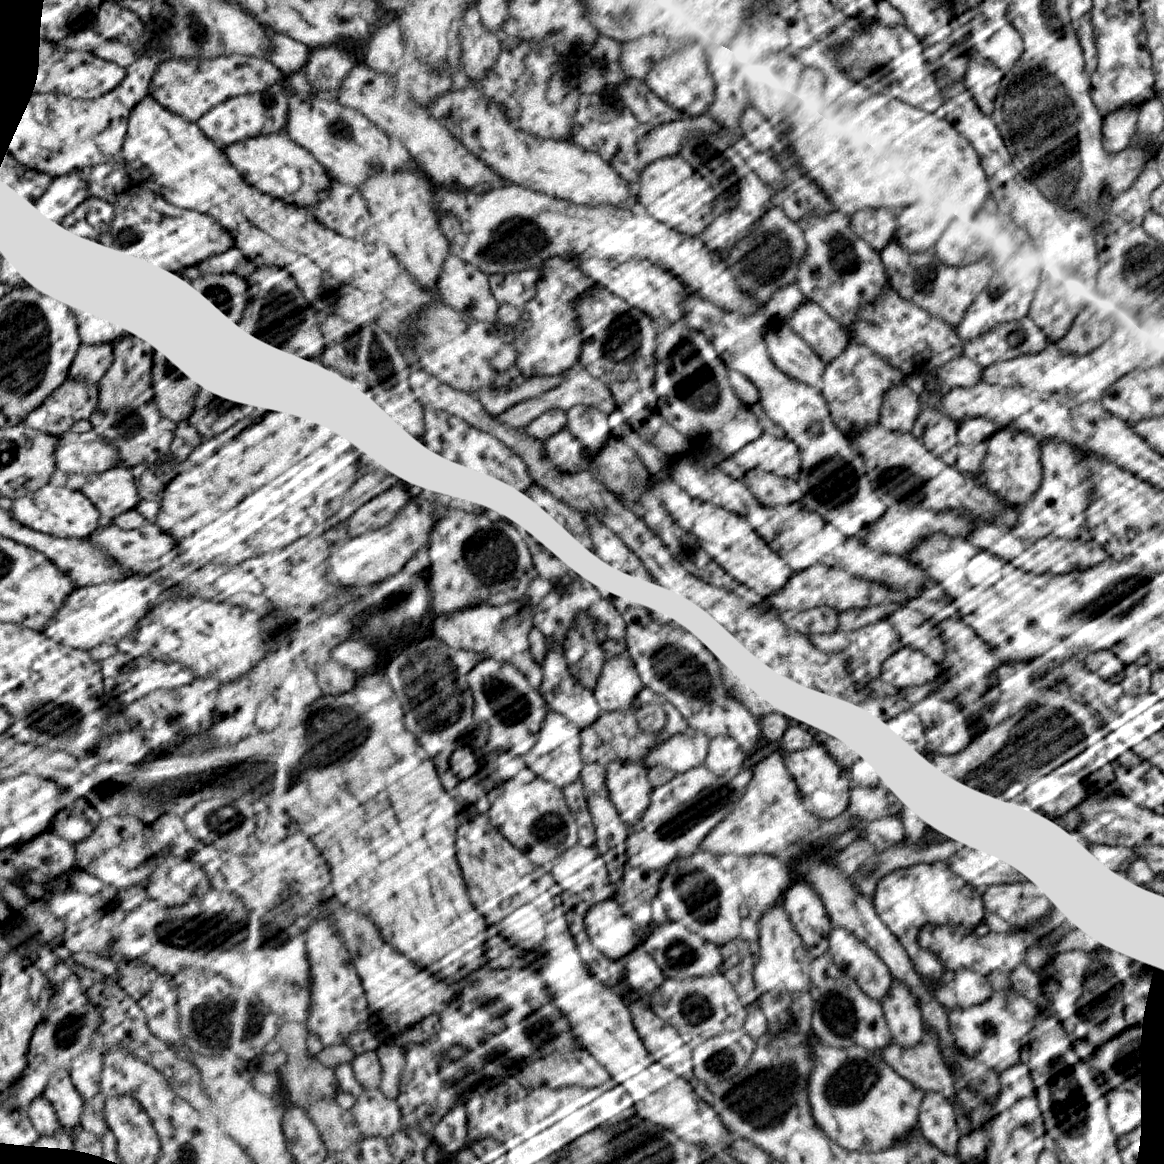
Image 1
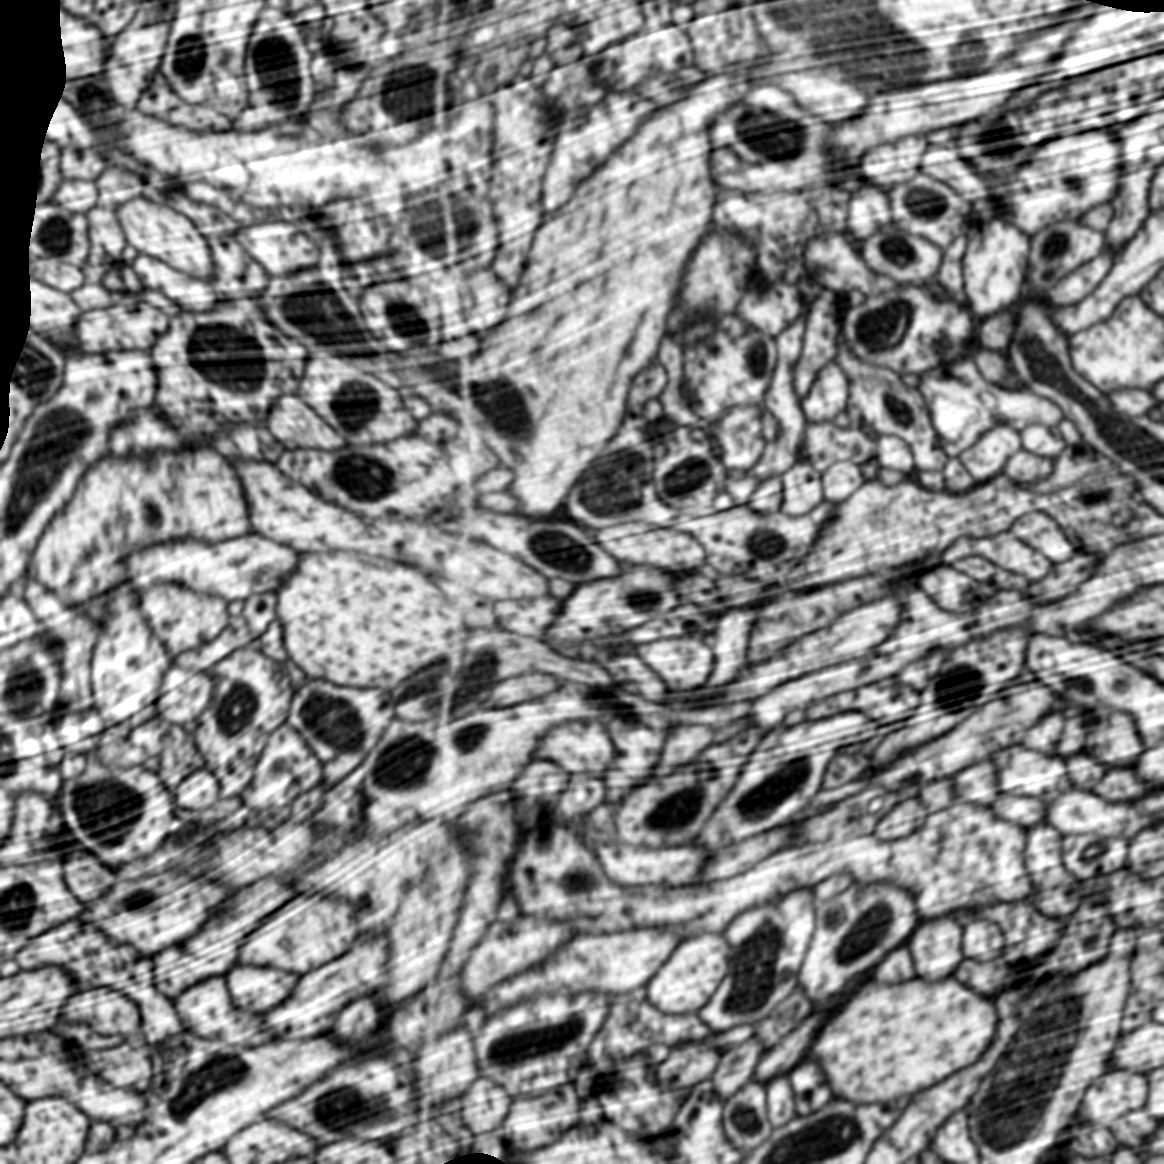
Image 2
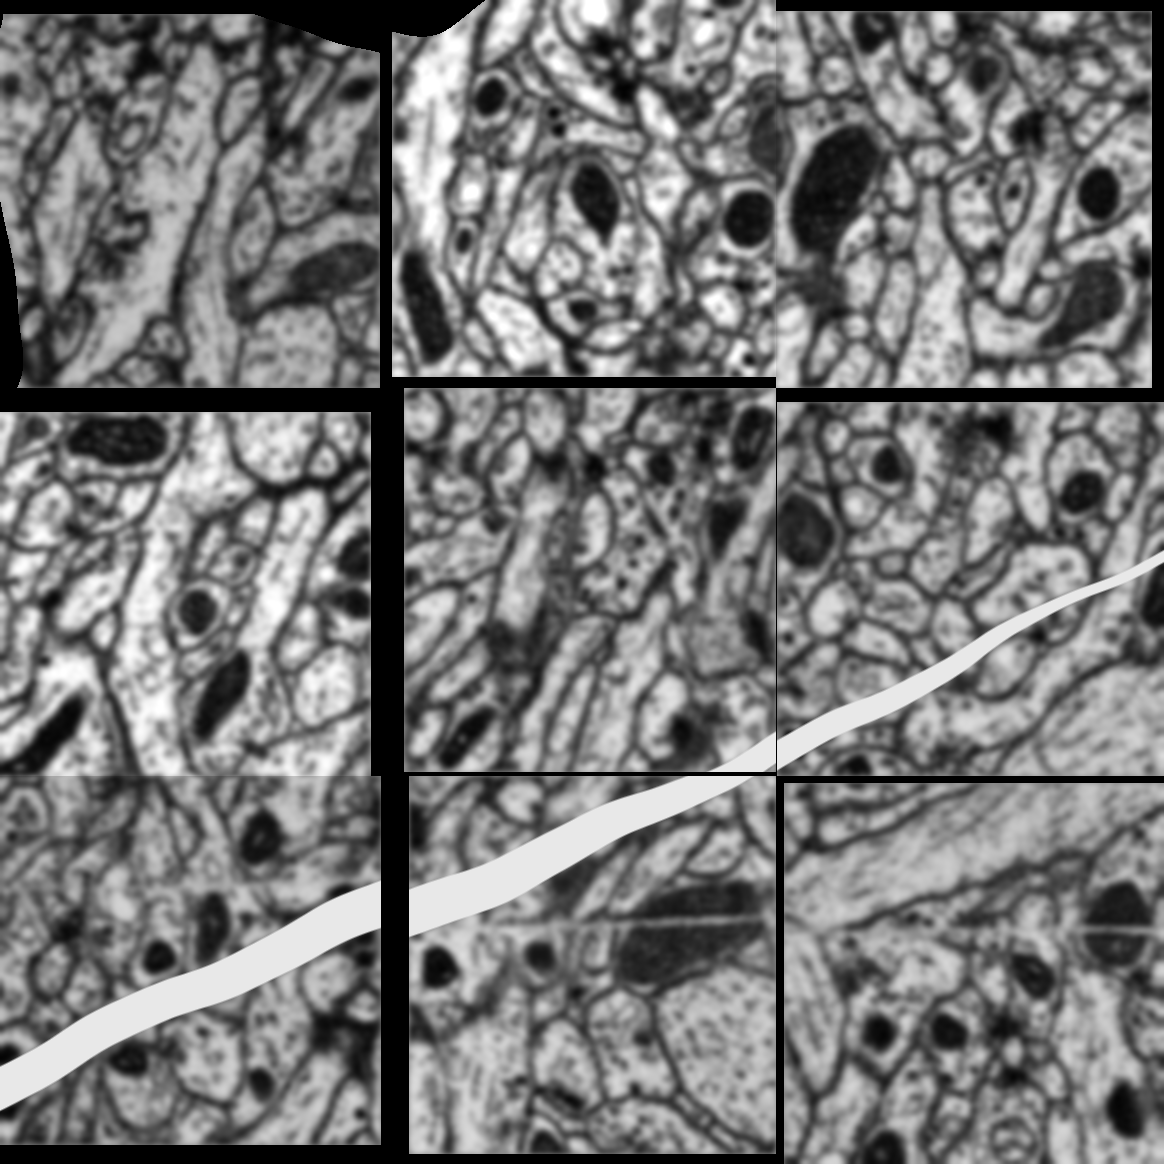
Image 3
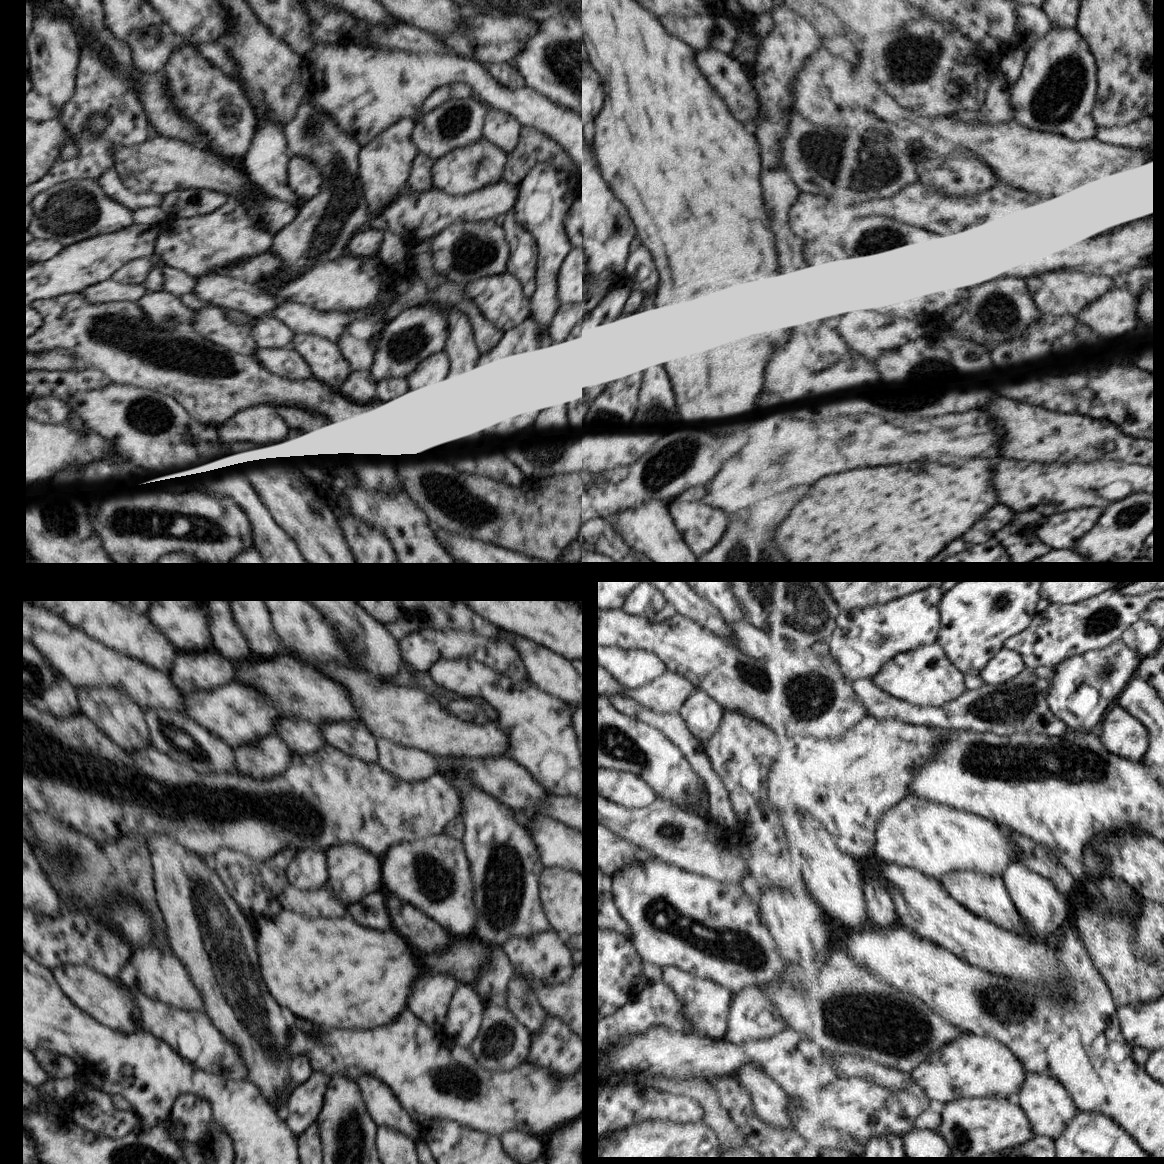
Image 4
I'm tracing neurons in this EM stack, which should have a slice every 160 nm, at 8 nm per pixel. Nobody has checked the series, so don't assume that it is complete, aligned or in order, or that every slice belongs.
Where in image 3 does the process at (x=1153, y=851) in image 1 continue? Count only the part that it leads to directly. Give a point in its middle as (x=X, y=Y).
(x=938, y=66)

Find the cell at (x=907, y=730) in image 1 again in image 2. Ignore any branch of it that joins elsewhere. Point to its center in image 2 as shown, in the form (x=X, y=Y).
(x=1030, y=467)

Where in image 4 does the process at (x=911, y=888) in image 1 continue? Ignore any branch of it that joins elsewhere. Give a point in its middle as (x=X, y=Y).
(x=202, y=244)

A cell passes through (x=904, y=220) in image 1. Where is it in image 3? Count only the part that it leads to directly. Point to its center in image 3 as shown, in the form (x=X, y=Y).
(x=418, y=416)

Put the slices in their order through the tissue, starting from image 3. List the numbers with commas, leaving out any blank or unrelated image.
3, 4, 2, 1

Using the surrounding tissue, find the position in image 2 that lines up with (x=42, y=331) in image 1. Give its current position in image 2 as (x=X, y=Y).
(x=135, y=828)

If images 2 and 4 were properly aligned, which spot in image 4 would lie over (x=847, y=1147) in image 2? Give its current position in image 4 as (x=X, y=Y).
(x=401, y=1081)

